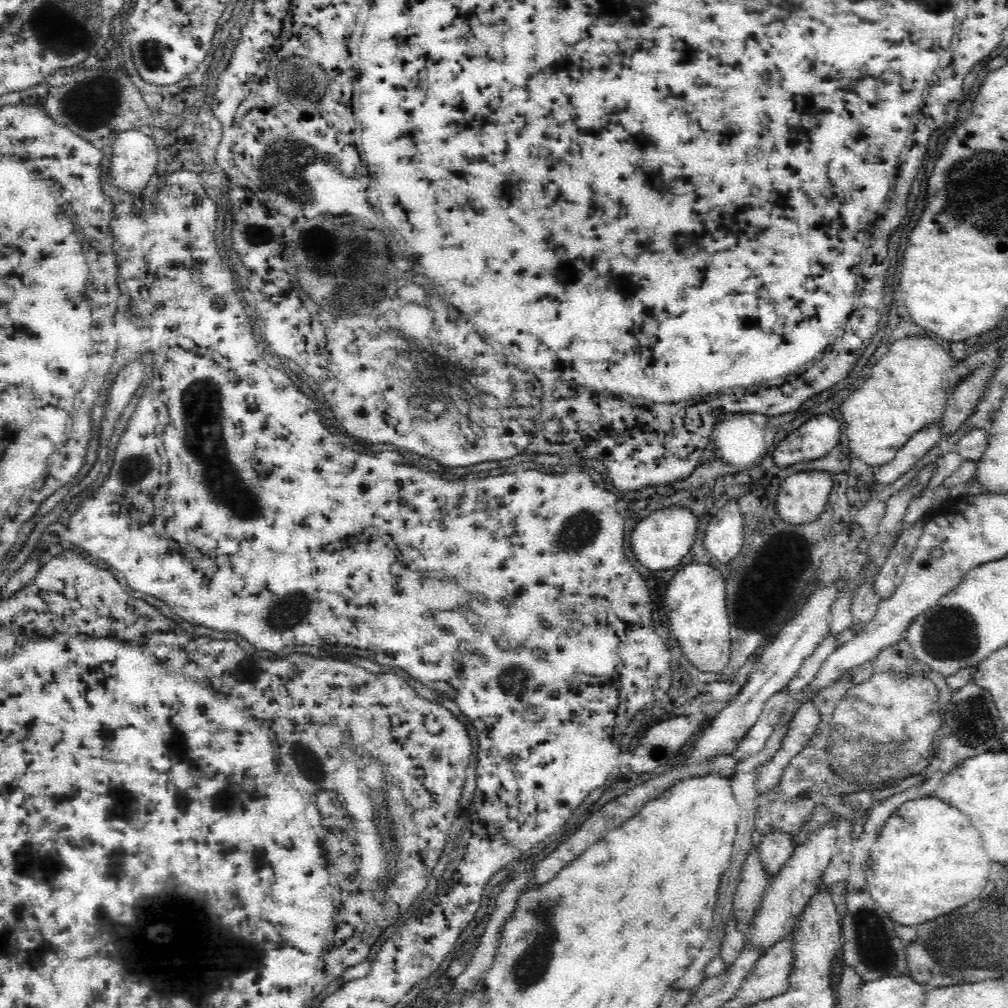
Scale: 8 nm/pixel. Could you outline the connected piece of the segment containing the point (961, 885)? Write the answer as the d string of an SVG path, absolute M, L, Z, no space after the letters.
M940 798L905 802L886 821L871 848L865 869L869 894L902 926L924 924L950 914L952 908L978 898L988 884L992 862L982 844L980 833L970 819Z

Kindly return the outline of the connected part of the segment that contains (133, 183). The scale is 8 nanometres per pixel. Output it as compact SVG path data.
M126 130L114 138L112 148L114 154L109 170L112 171L115 184L133 190L138 196L144 196L140 190L144 192L144 186L154 174L158 156L154 140L136 130Z

